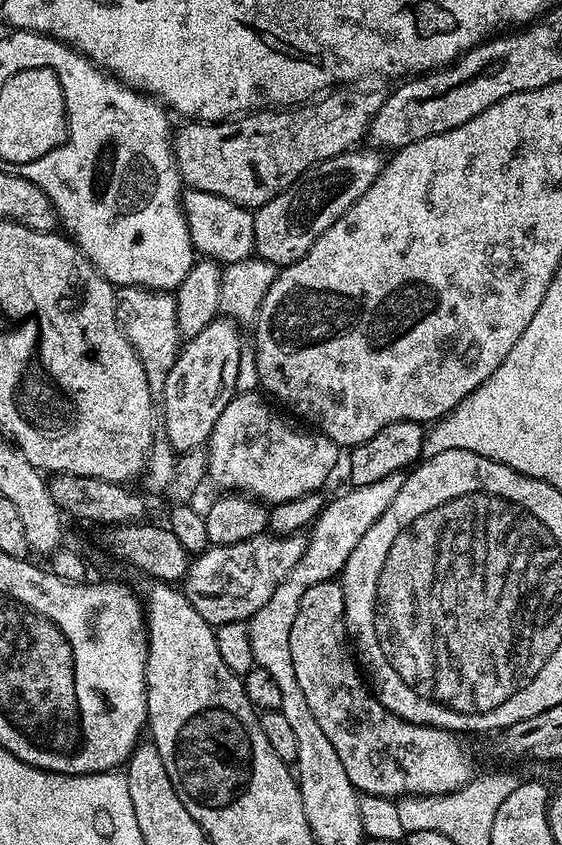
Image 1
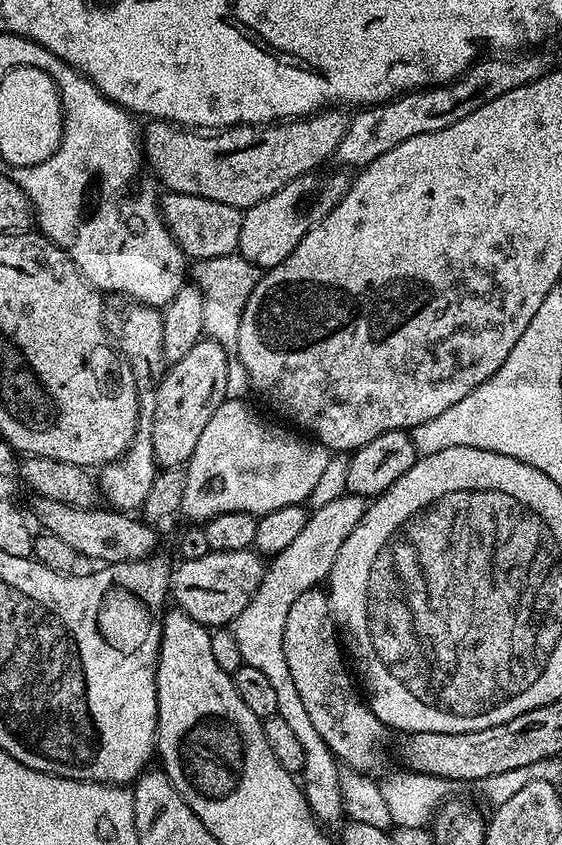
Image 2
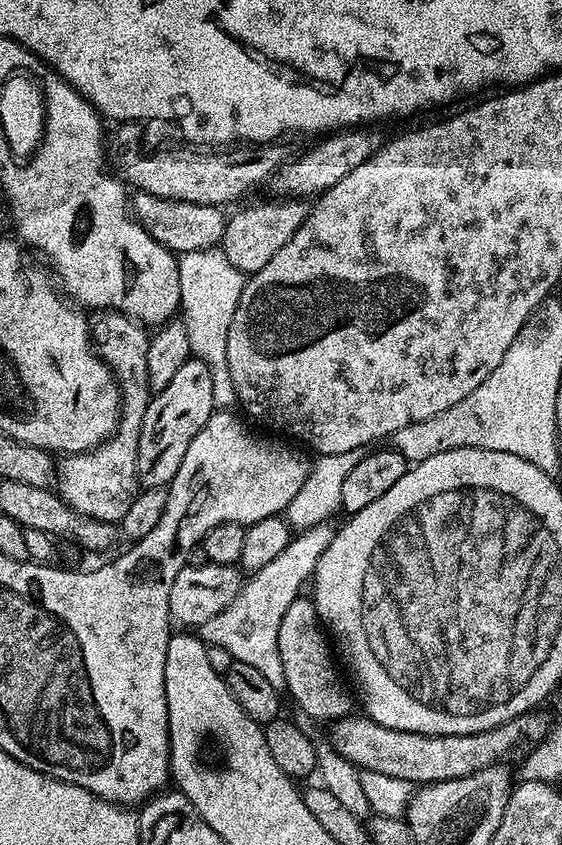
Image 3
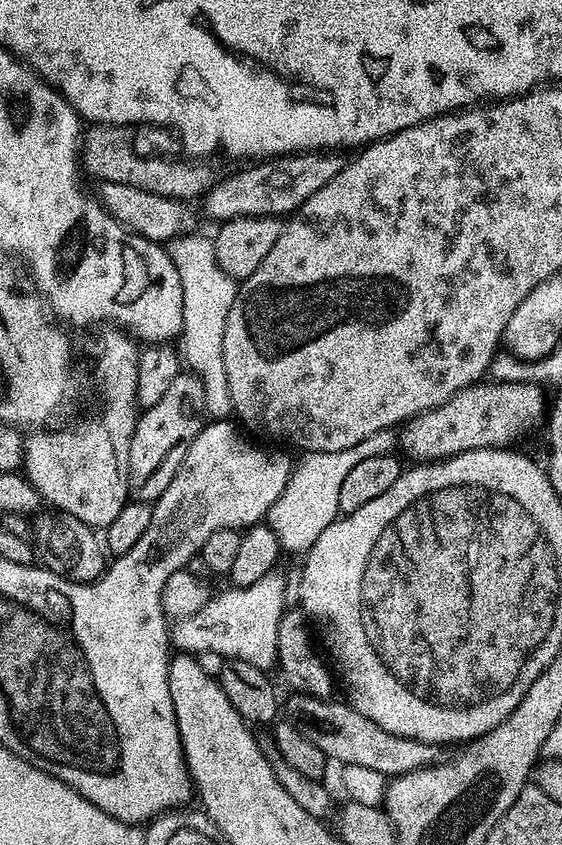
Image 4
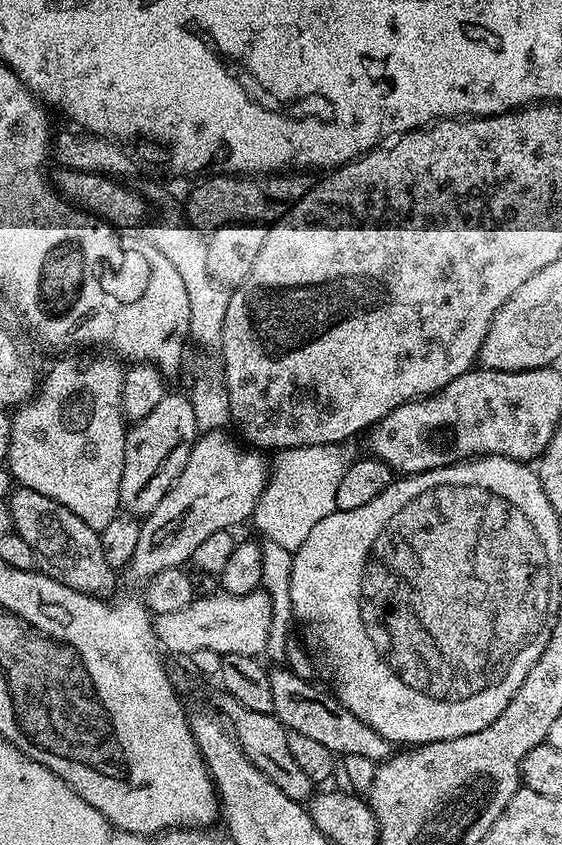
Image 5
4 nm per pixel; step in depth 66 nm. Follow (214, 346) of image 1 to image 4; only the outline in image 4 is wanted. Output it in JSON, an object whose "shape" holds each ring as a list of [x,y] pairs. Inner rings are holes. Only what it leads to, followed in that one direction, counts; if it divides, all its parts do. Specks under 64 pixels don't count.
{"shape":[[[181,370],[178,378],[166,389],[166,394],[154,406],[143,409],[136,421],[136,429],[130,438],[130,462],[128,463],[128,491],[133,501],[154,502],[174,482],[190,442],[204,428],[206,413],[202,382],[187,370]]]}

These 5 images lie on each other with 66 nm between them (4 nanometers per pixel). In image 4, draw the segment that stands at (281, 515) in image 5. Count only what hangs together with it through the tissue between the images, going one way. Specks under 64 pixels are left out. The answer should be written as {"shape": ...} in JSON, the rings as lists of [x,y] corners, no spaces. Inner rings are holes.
{"shape":[[[354,446],[341,452],[309,452],[299,458],[301,460],[295,461],[286,482],[286,490],[282,490],[282,494],[278,494],[278,502],[270,506],[266,523],[270,530],[274,530],[285,553],[304,554],[314,546],[318,534],[322,534],[322,530],[326,530],[326,526],[333,524],[341,515],[338,497],[342,481],[350,470],[354,470],[354,466],[358,466],[356,460],[362,462],[365,458],[364,452]]]}

